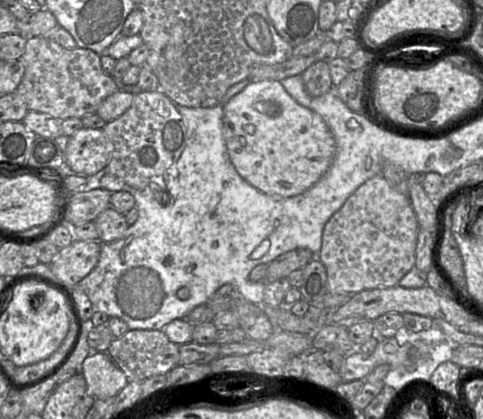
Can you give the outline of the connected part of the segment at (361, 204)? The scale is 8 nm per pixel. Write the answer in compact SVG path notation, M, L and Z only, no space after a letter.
M382 175L364 182L327 221L322 233L321 250L317 258L327 272L328 291L353 295L363 290L390 288L415 267L415 251L419 223L407 195L396 191Z

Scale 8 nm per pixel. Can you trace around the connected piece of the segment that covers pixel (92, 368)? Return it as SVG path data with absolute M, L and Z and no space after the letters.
M91 352L82 364L82 375L89 395L95 399L115 397L128 384L126 375L107 352Z

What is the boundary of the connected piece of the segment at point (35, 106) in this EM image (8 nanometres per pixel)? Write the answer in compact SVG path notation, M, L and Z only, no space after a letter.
M45 36L26 38L25 51L21 57L25 72L15 92L24 101L28 111L48 114L58 120L71 117L82 119L85 115L96 113L104 99L118 90L114 79L103 72L101 56L94 51L79 47L68 50Z

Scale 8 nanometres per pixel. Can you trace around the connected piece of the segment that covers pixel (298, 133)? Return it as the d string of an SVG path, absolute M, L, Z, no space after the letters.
M280 81L250 82L223 108L223 139L238 174L260 192L277 198L300 195L311 188L329 169L336 151L334 136L323 118L297 103Z

